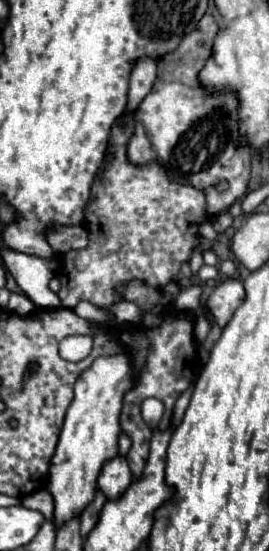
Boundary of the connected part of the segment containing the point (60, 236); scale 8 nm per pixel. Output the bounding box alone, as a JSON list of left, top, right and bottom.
[47,226,89,254]

